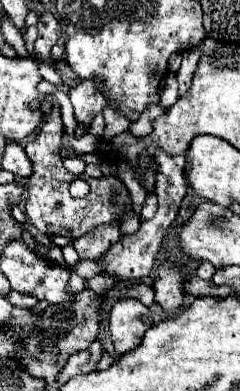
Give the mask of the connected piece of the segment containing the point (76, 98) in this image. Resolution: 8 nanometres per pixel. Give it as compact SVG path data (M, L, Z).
M80 81L70 91L70 101L74 105L76 123L86 125L86 127L106 107L106 97L100 97L98 85L94 85L94 81Z

